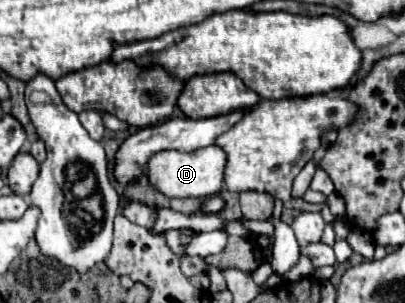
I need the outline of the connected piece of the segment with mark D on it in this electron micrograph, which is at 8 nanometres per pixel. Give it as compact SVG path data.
M205 146L195 152L177 152L177 150L165 150L157 152L149 160L149 182L163 192L165 196L175 196L175 198L207 198L215 196L223 190L225 184L225 164L227 164L227 154L223 152L221 146Z

